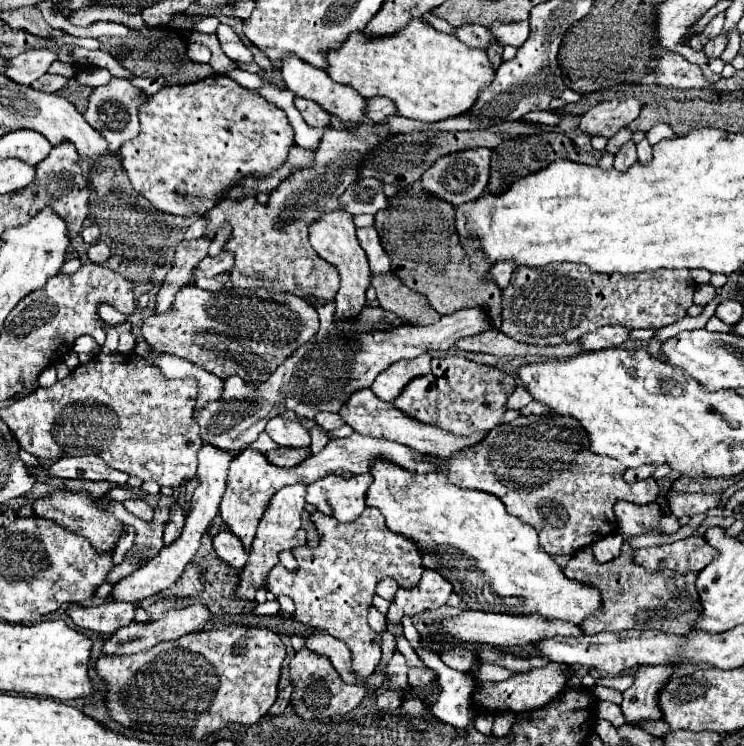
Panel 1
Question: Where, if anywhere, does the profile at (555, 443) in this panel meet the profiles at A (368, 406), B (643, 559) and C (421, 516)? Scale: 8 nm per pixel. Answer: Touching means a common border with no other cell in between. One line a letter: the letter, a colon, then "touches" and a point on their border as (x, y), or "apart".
A: touches (465, 449)
B: apart
C: touches (503, 505)

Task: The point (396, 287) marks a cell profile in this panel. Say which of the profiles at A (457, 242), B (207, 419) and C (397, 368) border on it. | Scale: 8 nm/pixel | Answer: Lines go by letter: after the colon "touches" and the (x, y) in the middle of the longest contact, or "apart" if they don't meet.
A: touches (416, 292)
B: touches (425, 324)
C: apart

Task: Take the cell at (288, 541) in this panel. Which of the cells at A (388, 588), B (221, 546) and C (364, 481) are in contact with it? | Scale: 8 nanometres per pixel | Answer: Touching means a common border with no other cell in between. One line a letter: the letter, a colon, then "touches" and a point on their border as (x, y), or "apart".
A: apart
B: touches (246, 562)
C: touches (305, 494)

